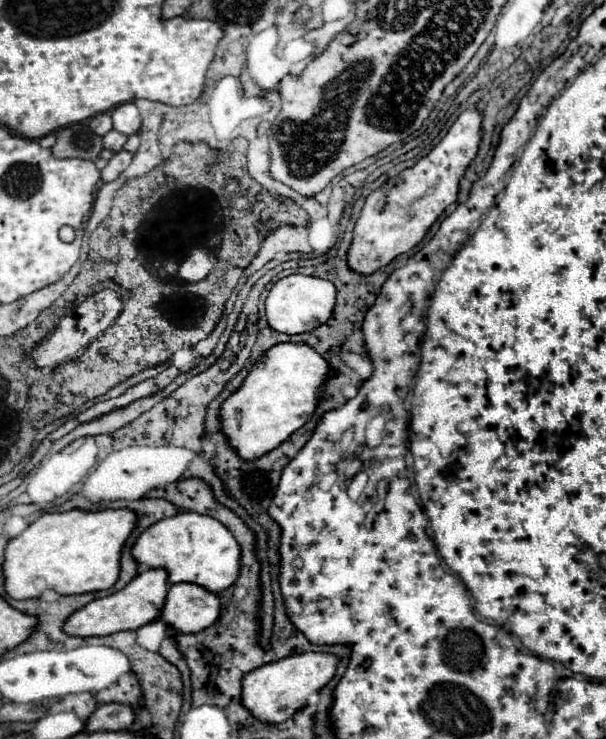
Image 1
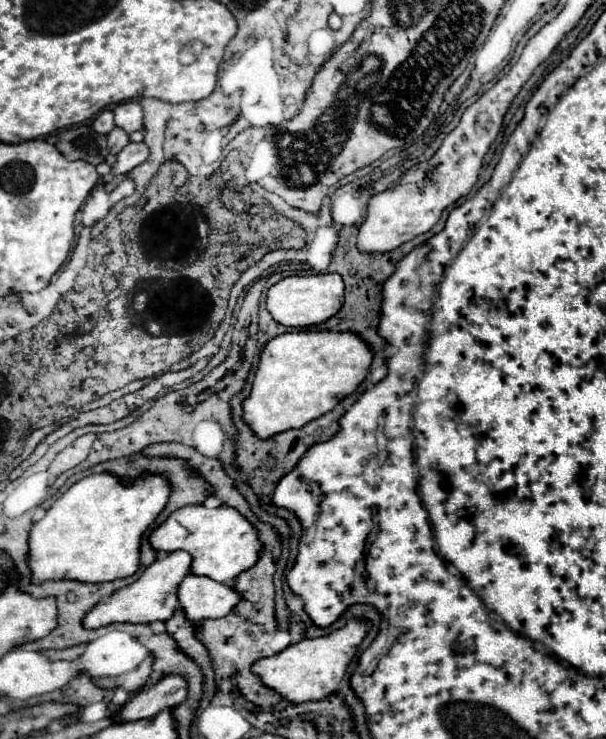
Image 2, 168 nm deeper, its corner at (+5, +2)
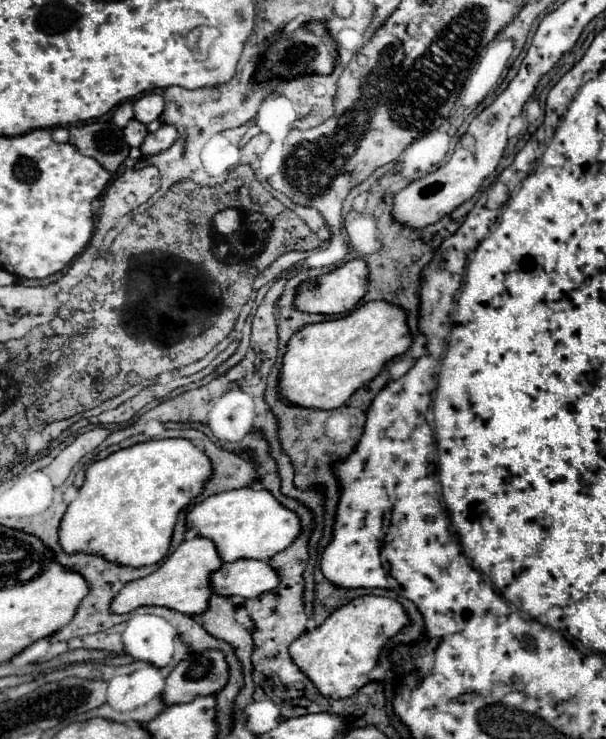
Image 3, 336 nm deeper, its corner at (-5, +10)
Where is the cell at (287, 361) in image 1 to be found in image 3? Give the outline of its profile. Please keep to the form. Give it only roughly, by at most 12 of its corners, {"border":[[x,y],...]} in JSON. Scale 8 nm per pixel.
{"border":[[370,301],[294,333],[280,395],[336,409],[406,353],[406,311]]}

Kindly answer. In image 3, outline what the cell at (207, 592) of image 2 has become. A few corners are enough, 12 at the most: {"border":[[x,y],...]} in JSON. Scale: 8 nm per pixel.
{"border":[[268,561],[222,563],[212,575],[220,595],[252,599],[276,589]]}

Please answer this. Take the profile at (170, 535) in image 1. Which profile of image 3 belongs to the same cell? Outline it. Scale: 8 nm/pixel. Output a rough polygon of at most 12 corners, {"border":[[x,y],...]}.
{"border":[[268,489],[204,499],[188,525],[226,563],[268,561],[302,533]]}

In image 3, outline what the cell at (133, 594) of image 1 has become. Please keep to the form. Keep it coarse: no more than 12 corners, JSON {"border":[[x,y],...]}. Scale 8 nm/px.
{"border":[[186,539],[110,611],[164,605],[200,615],[222,559],[214,541]]}

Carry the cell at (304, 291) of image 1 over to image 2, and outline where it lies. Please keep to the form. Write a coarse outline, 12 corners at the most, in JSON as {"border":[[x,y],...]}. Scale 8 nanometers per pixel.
{"border":[[338,273],[292,275],[266,307],[284,327],[312,327],[338,313]]}

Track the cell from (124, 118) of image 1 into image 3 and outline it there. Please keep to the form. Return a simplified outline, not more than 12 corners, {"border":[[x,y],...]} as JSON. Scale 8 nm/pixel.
{"border":[[160,93],[134,101],[134,119],[148,125],[164,111]]}

